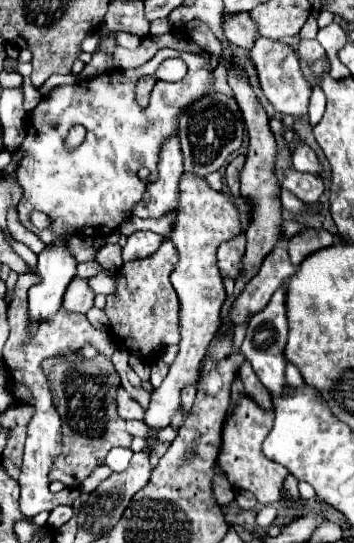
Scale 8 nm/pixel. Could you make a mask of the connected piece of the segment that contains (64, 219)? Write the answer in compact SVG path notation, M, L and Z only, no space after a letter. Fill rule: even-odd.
M163 48L159 50L149 62L145 62L139 68L133 70L109 70L103 72L95 78L81 78L71 86L57 86L55 90L49 92L47 98L43 98L33 112L29 114L29 128L23 138L21 148L25 150L21 164L17 166L17 182L23 190L23 196L19 200L19 220L25 228L29 228L33 234L37 234L45 244L51 244L55 238L67 234L67 236L89 236L89 238L105 238L113 234L123 220L131 216L131 210L135 204L143 202L143 196L147 192L147 182L141 182L137 172L139 168L147 166L151 170L149 182L157 178L157 162L159 162L159 146L163 146L163 138L169 138L171 134L179 136L179 114L187 110L193 102L199 98L205 98L215 90L215 76L213 76L213 66L211 66L211 54L209 52L179 52L173 48ZM167 58L179 58L187 64L187 76L179 82L165 82L157 80L149 98L149 106L143 108L139 106L135 98L135 88L139 78L147 74L155 74L159 64ZM81 124L87 130L87 136L81 146L69 150L65 144L65 136L71 126ZM33 210L45 212L51 216L53 226L49 230L39 230L31 224L29 214Z

